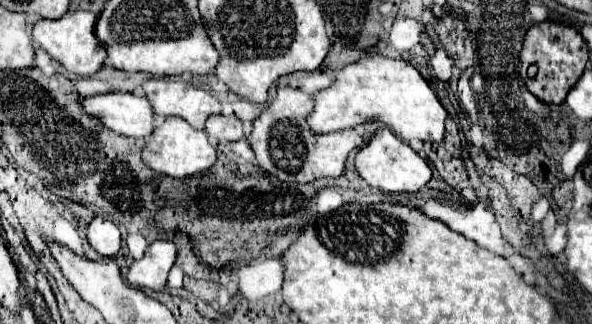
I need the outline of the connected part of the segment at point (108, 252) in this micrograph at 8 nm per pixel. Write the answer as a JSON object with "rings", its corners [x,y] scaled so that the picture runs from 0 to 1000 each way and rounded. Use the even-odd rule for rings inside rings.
{"rings":[[[162,667],[162,673],[152,685],[149,716],[145,716],[145,735],[149,735],[152,759],[155,759],[166,784],[172,784],[172,790],[179,790],[179,796],[193,790],[193,784],[203,772],[203,747],[206,747],[199,698],[196,698],[193,685],[172,673],[172,667]]]}

